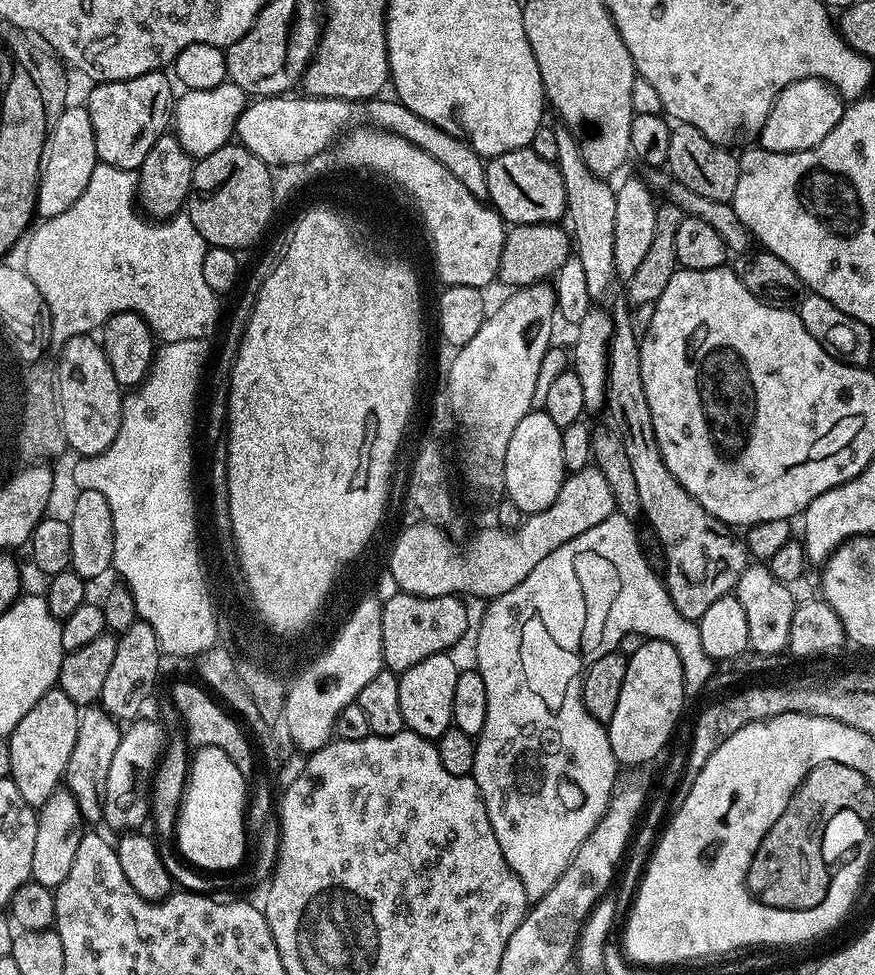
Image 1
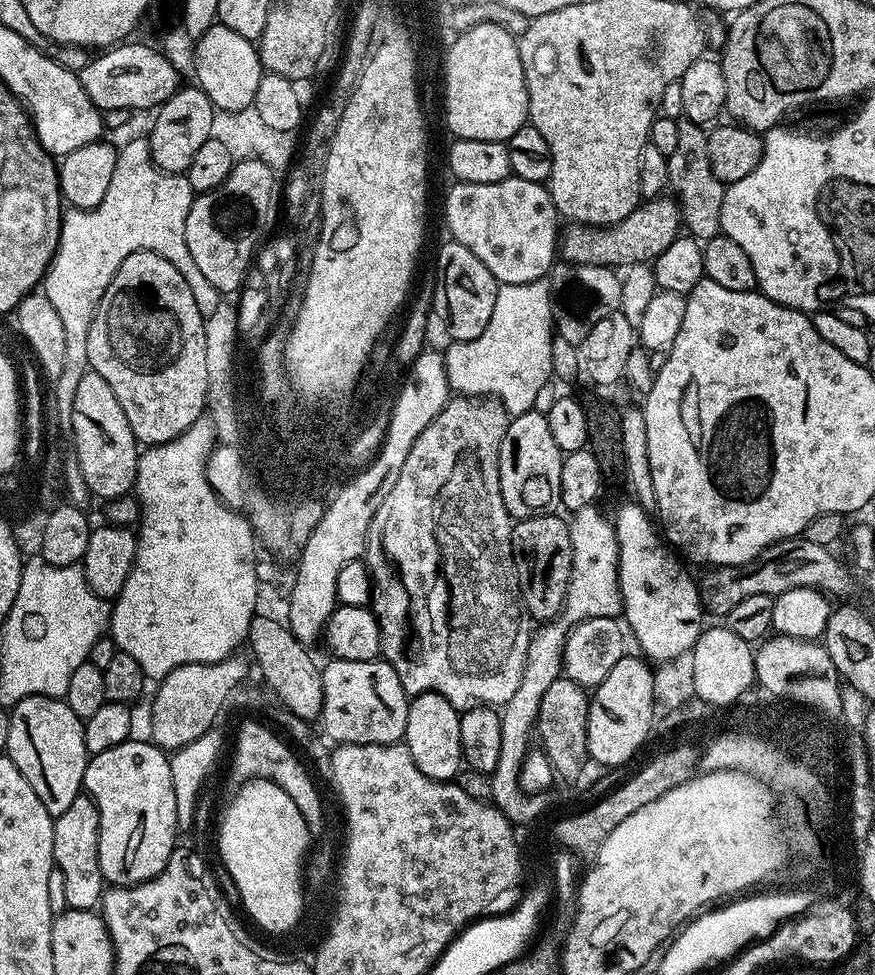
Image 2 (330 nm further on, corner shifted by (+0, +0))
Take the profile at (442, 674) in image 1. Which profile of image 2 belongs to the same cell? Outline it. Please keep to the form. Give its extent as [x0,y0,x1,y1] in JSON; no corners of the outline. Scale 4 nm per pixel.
[403,692,462,781]

